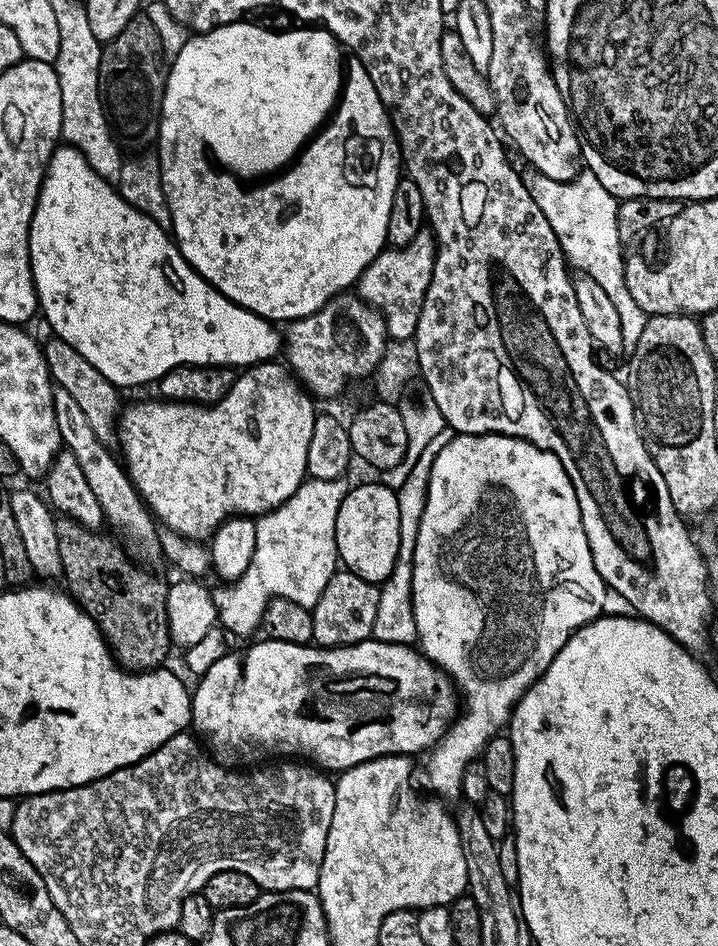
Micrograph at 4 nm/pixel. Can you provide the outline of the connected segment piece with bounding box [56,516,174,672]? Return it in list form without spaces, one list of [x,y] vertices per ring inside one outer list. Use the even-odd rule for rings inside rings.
[[[60,516],[56,529],[62,580],[68,583],[66,591],[100,627],[112,659],[130,672],[150,672],[161,667],[168,651],[174,648],[166,618],[169,585],[163,584],[145,565],[133,560],[119,539],[103,536],[103,531],[82,526],[69,516]]]

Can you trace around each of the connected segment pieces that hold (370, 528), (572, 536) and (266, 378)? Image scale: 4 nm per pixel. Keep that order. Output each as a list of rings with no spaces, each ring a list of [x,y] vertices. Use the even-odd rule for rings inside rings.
[[[360,484],[349,487],[348,492],[342,498],[342,506],[338,506],[338,518],[336,519],[336,554],[339,563],[343,565],[347,571],[358,574],[362,578],[366,578],[371,584],[379,585],[394,570],[396,559],[399,554],[399,498],[395,487],[387,488],[384,484]]]
[[[457,434],[457,436],[450,442],[445,449],[434,459],[432,469],[429,476],[428,496],[425,499],[425,508],[422,510],[421,522],[418,526],[417,538],[414,542],[413,554],[413,582],[412,582],[412,604],[413,604],[413,620],[417,624],[417,641],[418,648],[423,655],[427,656],[437,668],[448,675],[449,680],[453,681],[455,687],[458,689],[459,695],[462,697],[462,715],[455,722],[448,725],[448,729],[444,737],[434,745],[434,747],[427,753],[428,756],[428,784],[433,788],[435,795],[440,798],[444,796],[456,796],[460,792],[460,783],[464,780],[464,771],[472,764],[472,759],[479,757],[483,753],[484,748],[495,736],[501,735],[500,728],[509,723],[512,719],[512,709],[515,708],[516,703],[522,698],[522,694],[526,689],[533,684],[537,678],[545,672],[550,666],[550,662],[558,654],[558,650],[562,650],[562,646],[566,646],[566,642],[572,639],[572,636],[579,628],[586,626],[590,621],[596,620],[604,612],[603,602],[605,601],[608,588],[606,587],[603,578],[598,574],[598,570],[594,566],[594,558],[590,554],[590,546],[586,542],[586,530],[582,526],[582,514],[578,506],[578,498],[574,494],[574,486],[570,482],[570,478],[566,474],[566,470],[562,466],[562,462],[558,462],[558,458],[552,453],[542,450],[538,446],[534,446],[528,440],[518,440],[515,436],[497,436],[495,434],[490,436],[466,436]]]
[[[265,362],[251,365],[239,373],[234,386],[216,404],[189,404],[183,400],[144,400],[141,404],[132,404],[123,409],[118,416],[118,445],[124,451],[122,464],[127,471],[132,485],[140,493],[140,499],[147,505],[148,511],[167,531],[177,532],[188,540],[204,542],[212,536],[220,524],[235,516],[259,518],[266,512],[277,508],[298,491],[308,476],[306,453],[310,450],[310,434],[314,434],[314,422],[318,415],[313,397],[302,387],[299,380],[283,363]]]

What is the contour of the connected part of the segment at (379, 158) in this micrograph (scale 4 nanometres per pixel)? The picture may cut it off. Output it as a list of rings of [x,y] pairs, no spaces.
[[[248,22],[223,24],[209,32],[193,35],[193,40],[181,46],[173,64],[171,61],[160,115],[160,181],[170,206],[170,232],[188,265],[238,306],[266,320],[291,322],[314,314],[327,300],[351,289],[348,287],[359,281],[366,266],[370,266],[376,255],[384,251],[388,244],[390,206],[394,202],[394,190],[402,179],[400,142],[396,139],[396,129],[392,127],[392,117],[382,98],[378,98],[378,90],[374,90],[374,82],[370,82],[370,74],[366,74],[360,61],[351,61],[344,89],[340,92],[341,49],[331,32],[318,26],[271,32],[260,24],[244,23]]]

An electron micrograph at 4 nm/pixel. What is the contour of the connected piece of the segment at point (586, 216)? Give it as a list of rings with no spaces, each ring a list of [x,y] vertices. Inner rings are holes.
[[[587,170],[576,173],[573,180],[555,180],[546,178],[542,173],[533,171],[532,177],[527,177],[526,183],[536,205],[546,214],[554,234],[560,239],[560,249],[564,251],[565,261],[573,269],[583,275],[594,278],[606,294],[610,294],[610,302],[618,309],[618,318],[624,323],[624,339],[629,345],[636,344],[642,338],[646,314],[630,298],[630,290],[626,290],[624,277],[624,262],[626,251],[620,245],[622,233],[618,226],[618,201],[611,196]],[[576,267],[576,268],[575,268]]]

